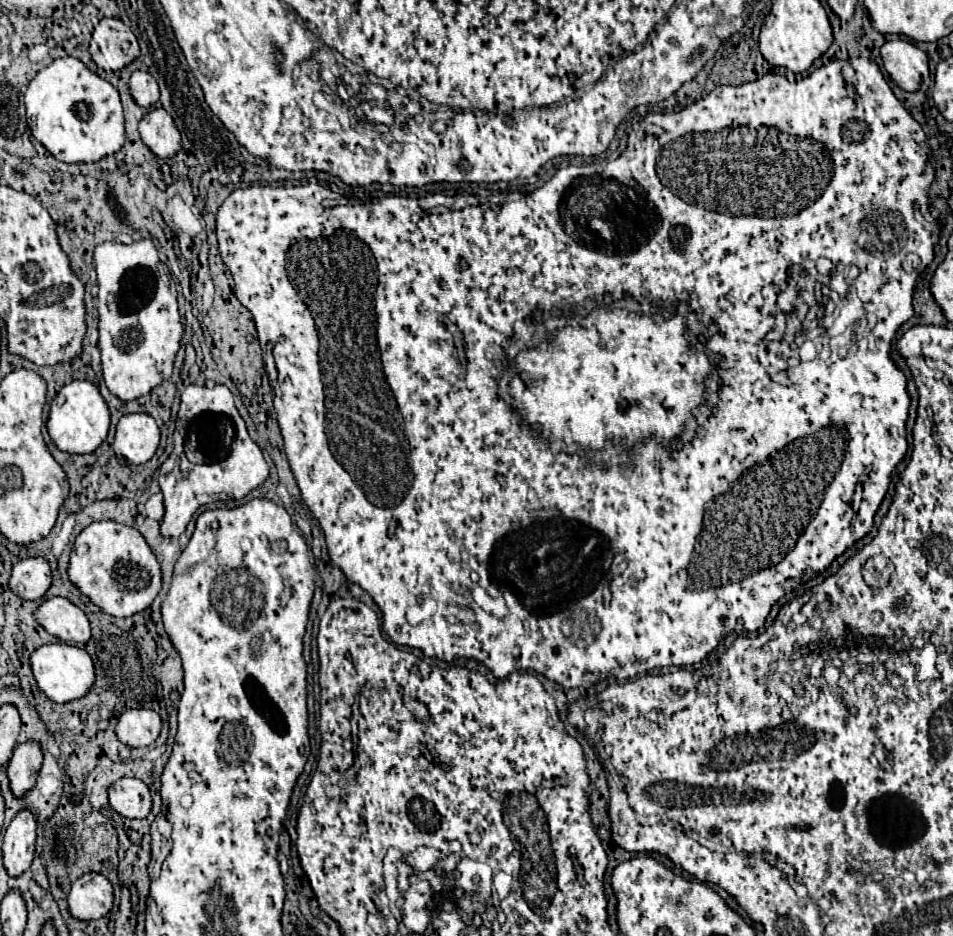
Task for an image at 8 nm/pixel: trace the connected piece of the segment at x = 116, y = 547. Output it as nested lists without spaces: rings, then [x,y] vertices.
[[[113,520],[91,522],[79,532],[69,556],[67,574],[83,596],[111,616],[143,612],[161,590],[161,568],[143,534]]]

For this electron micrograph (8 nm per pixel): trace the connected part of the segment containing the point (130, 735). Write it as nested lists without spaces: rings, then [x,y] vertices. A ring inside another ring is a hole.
[[[149,708],[125,710],[119,720],[115,734],[119,742],[131,748],[145,748],[151,746],[161,732],[161,716]]]

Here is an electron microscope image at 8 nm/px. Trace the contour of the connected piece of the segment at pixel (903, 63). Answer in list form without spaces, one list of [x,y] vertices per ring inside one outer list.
[[[889,40],[881,46],[881,60],[891,80],[907,92],[917,92],[931,83],[928,56],[907,40]]]

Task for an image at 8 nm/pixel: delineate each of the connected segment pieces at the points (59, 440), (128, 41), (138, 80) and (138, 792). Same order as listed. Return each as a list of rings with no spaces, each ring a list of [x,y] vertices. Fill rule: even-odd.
[[[73,380],[71,384],[63,386],[59,394],[65,396],[65,402],[63,402],[63,406],[59,406],[53,400],[49,418],[47,418],[47,432],[51,436],[51,442],[67,454],[93,452],[97,446],[103,444],[103,440],[107,438],[107,432],[109,432],[109,408],[105,404],[103,396],[99,394],[97,386],[93,386],[87,380]]]
[[[103,18],[93,30],[89,52],[97,68],[119,72],[139,56],[139,44],[131,28],[119,18]]]
[[[141,70],[133,72],[129,80],[129,92],[133,100],[143,108],[149,108],[159,100],[157,80],[149,72],[141,72]]]
[[[119,778],[109,786],[109,806],[125,818],[147,818],[151,812],[151,794],[139,778]]]

